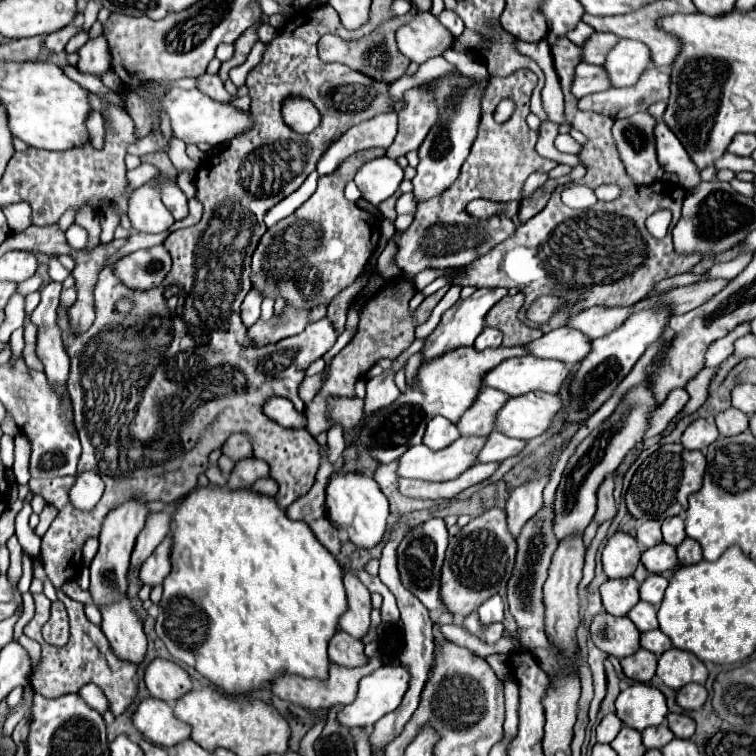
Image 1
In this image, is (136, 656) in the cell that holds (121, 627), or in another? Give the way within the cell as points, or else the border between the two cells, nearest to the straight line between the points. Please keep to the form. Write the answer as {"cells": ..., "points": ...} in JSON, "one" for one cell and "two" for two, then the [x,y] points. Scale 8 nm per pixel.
{"cells":"one","points":[[138,636]]}

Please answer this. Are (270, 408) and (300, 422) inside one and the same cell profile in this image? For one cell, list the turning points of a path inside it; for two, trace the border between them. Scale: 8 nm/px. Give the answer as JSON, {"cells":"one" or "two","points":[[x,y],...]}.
{"cells":"one","points":[[285,415]]}

